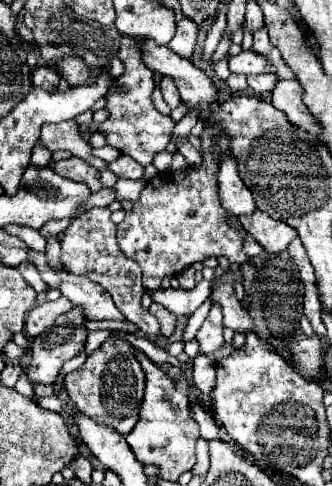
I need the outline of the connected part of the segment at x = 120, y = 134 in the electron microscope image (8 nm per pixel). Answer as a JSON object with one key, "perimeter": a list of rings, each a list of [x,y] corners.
{"perimeter":[[[122,36],[122,46],[118,52],[118,58],[122,60],[126,70],[118,78],[118,84],[122,84],[126,90],[108,94],[106,110],[110,112],[110,118],[100,124],[100,132],[106,136],[110,146],[118,148],[122,154],[132,156],[138,164],[146,166],[146,164],[152,164],[152,158],[156,152],[166,150],[168,142],[172,140],[174,120],[170,116],[162,116],[150,100],[150,96],[154,92],[154,82],[152,82],[154,72],[150,72],[142,64],[140,50],[142,50],[142,44],[138,44],[136,40],[132,40],[128,36]]]}

